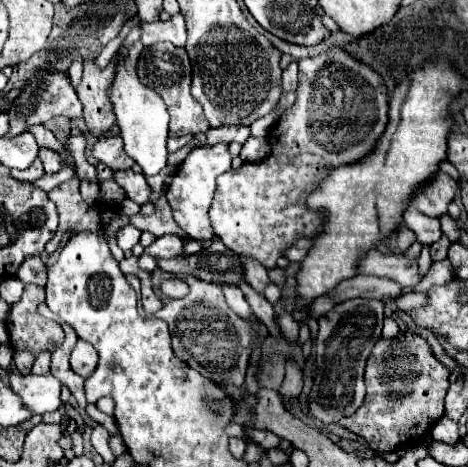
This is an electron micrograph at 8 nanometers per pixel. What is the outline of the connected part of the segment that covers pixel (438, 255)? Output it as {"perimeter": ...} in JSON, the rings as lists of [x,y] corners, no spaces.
{"perimeter":[[[443,235],[443,237],[433,245],[433,249],[431,249],[431,257],[433,257],[433,261],[441,261],[441,259],[445,259],[445,257],[447,257],[447,251],[449,251],[449,245],[451,245],[451,241],[447,239],[447,235]]]}

